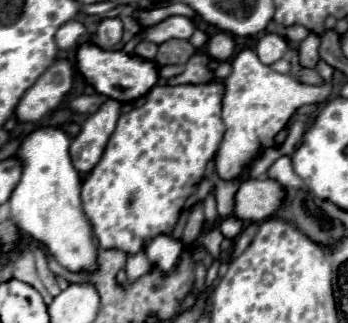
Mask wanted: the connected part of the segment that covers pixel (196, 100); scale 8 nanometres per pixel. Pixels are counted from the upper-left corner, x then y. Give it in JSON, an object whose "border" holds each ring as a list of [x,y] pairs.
{"border":[[[187,84],[187,86],[153,86],[141,106],[121,114],[107,148],[81,186],[85,216],[89,218],[101,248],[119,248],[137,254],[157,234],[171,234],[185,200],[203,180],[207,162],[215,156],[225,124],[221,120],[221,84]]]}

